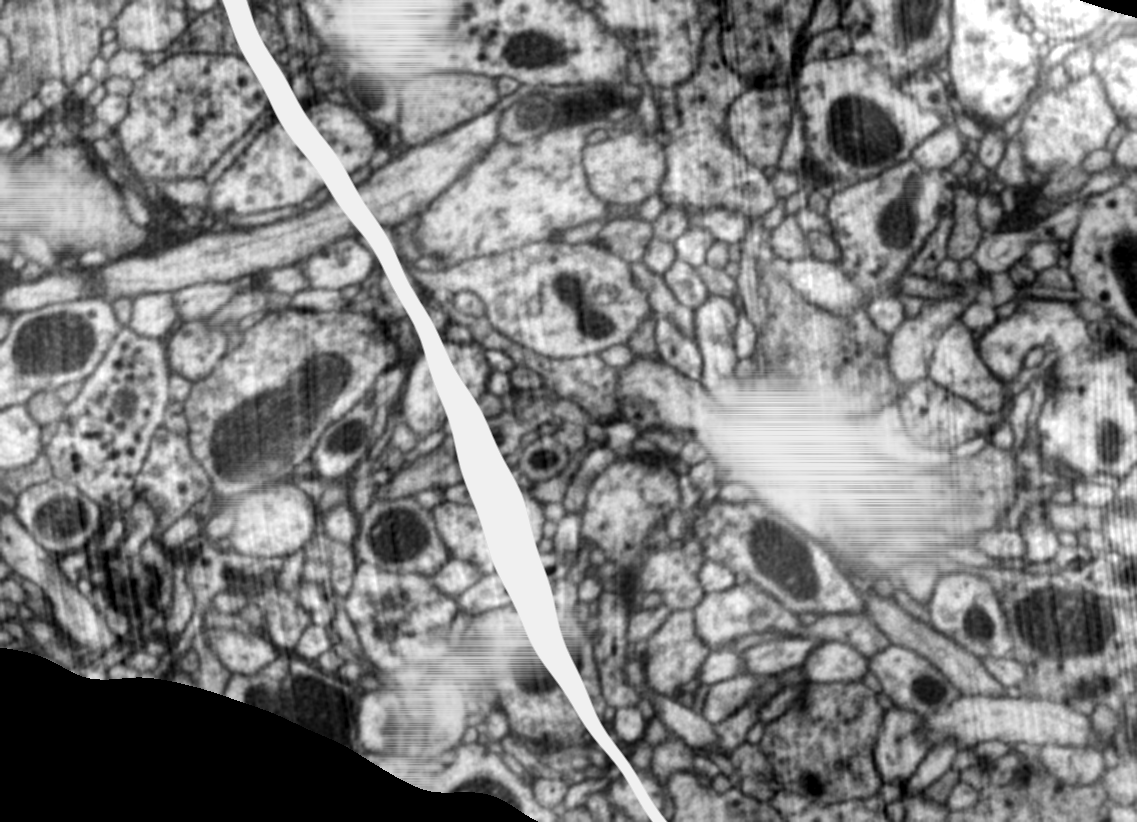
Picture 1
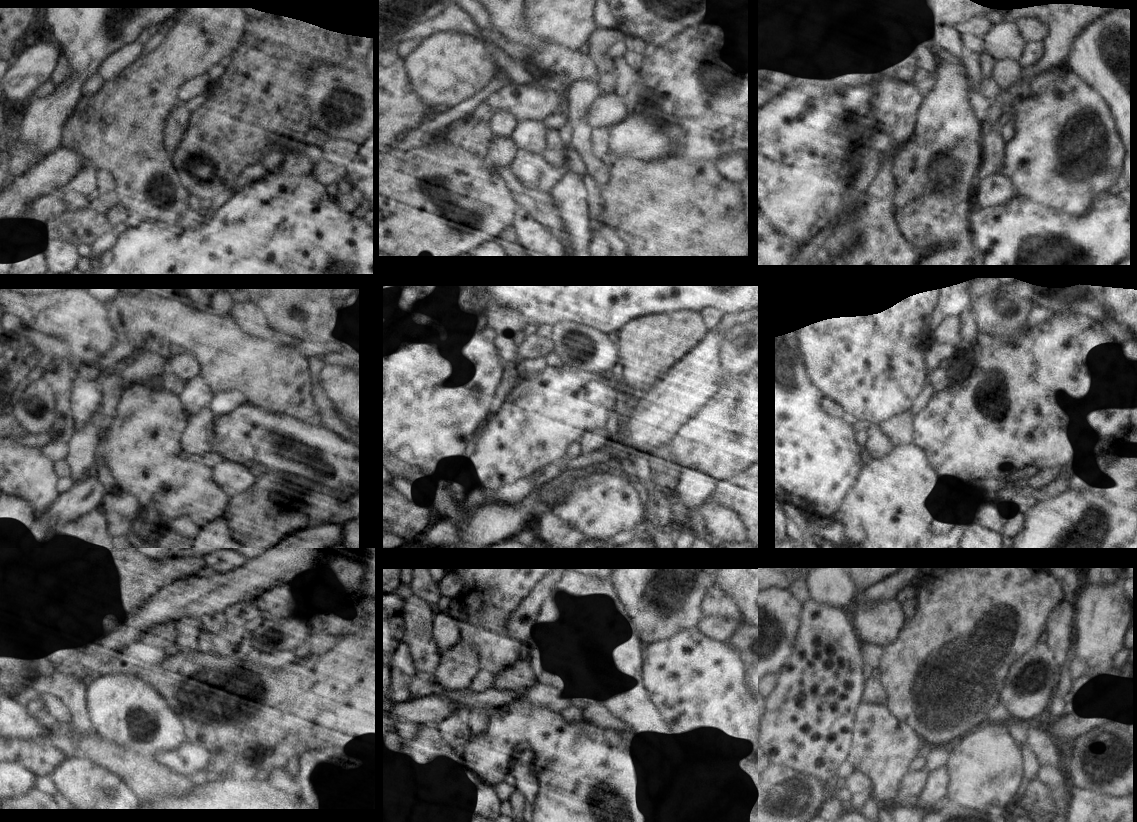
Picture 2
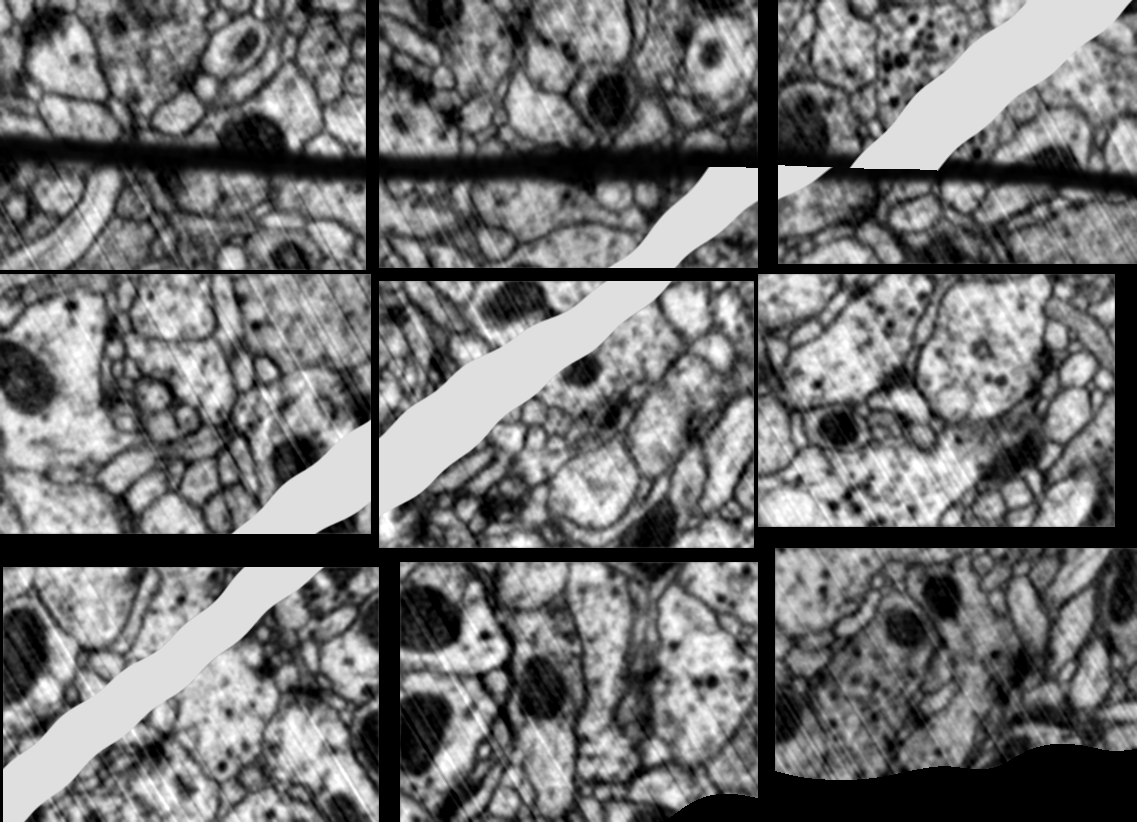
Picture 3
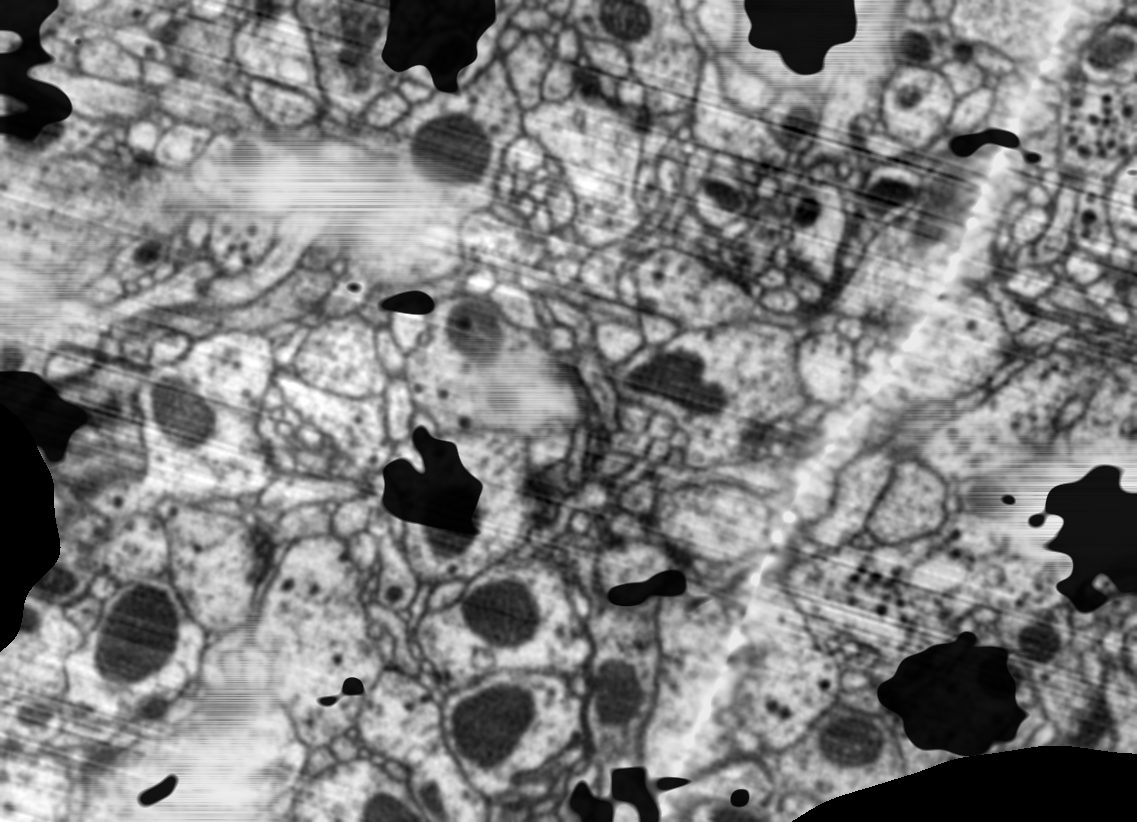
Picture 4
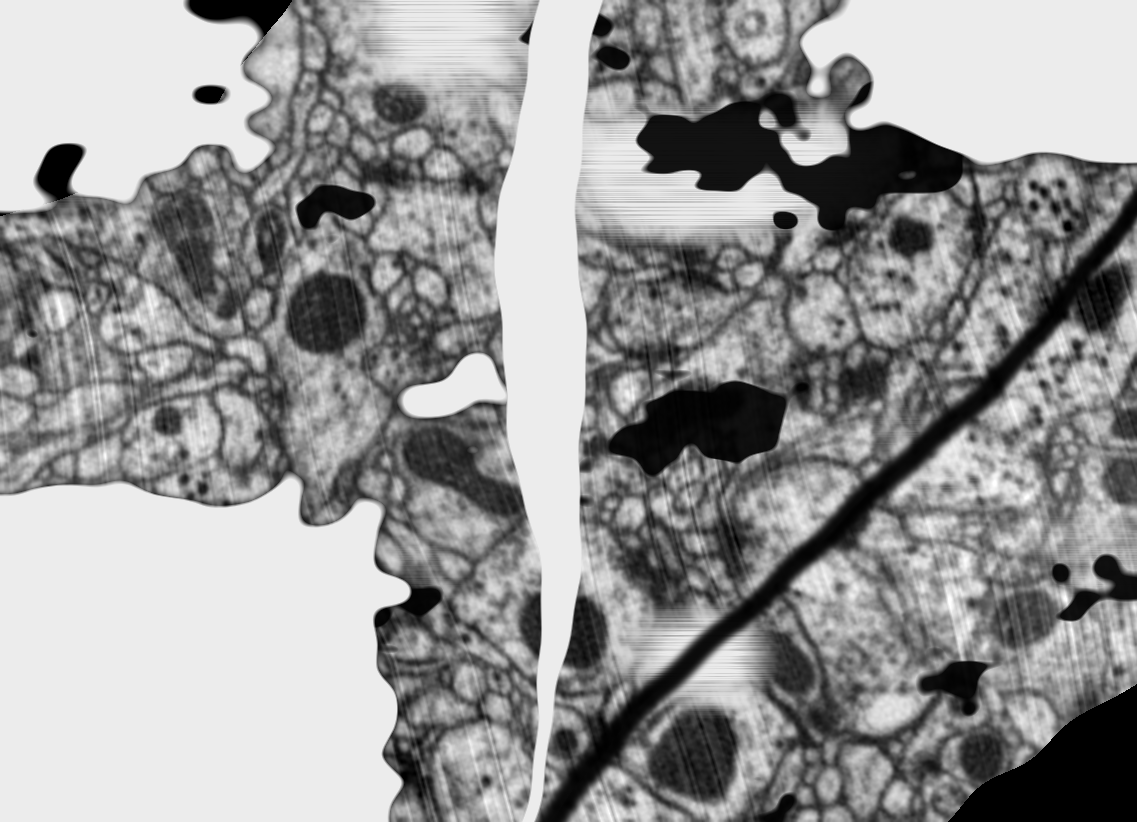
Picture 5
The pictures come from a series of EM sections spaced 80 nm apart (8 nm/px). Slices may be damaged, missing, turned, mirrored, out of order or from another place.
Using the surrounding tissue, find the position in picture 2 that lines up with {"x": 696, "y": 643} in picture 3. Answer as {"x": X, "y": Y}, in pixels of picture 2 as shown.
{"x": 784, "y": 193}

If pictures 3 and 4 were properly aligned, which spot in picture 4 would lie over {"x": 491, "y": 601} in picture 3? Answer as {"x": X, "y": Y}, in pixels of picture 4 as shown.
{"x": 575, "y": 603}

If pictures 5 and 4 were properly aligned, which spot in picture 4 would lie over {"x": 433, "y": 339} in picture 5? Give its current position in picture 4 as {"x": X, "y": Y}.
{"x": 539, "y": 238}

